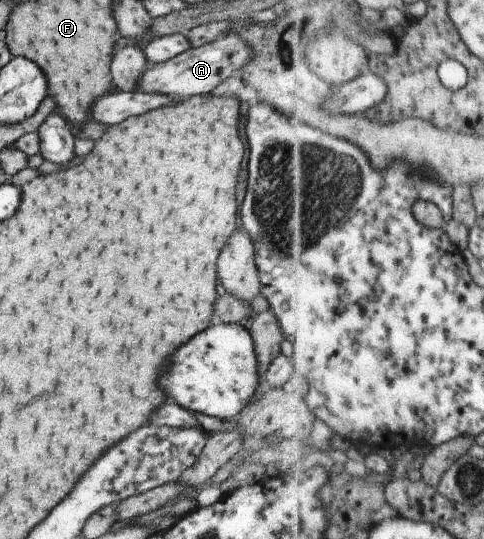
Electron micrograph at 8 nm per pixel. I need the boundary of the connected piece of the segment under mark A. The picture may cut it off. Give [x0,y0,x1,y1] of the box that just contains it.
[137,32,251,99]

